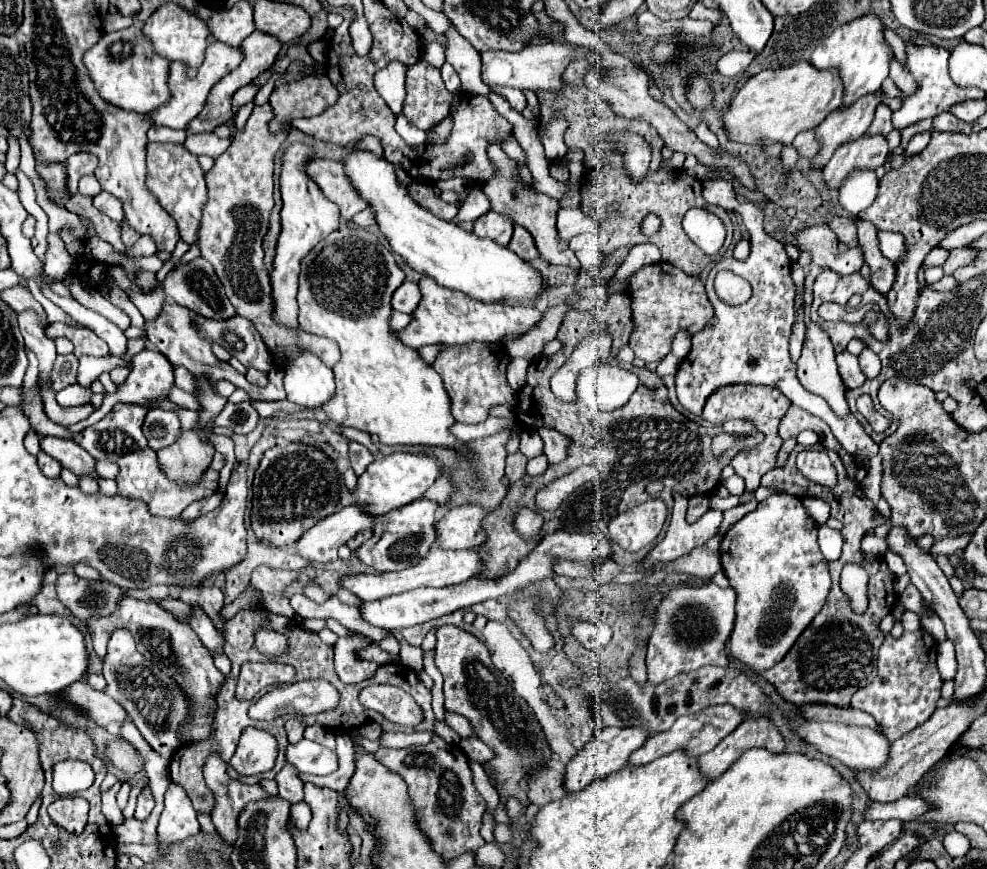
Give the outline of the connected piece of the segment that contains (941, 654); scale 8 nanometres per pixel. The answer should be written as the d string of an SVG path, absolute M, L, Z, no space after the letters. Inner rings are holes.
M943 642L939 644L937 650L937 668L943 680L951 680L957 674L957 660L955 660L955 646L953 642Z

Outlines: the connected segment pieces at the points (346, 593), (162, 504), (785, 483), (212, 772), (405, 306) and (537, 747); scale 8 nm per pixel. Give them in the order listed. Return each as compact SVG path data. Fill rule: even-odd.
M339 588L339 592L335 594L343 604L349 604L349 606L355 606L355 608L359 608L363 602L351 592L351 590L347 590L347 588Z
M115 404L115 408L103 420L75 434L75 442L85 448L95 460L105 460L107 446L107 460L119 464L119 474L115 480L118 493L122 497L143 500L149 512L155 516L179 516L191 502L207 498L217 490L219 474L215 470L205 470L199 484L183 484L179 480L169 480L169 476L165 476L165 472L161 470L155 452L147 446L147 438L141 432L145 414L147 410L135 404Z
M801 444L795 446L795 450L789 454L789 460L785 462L785 466L781 468L775 468L773 472L765 474L761 478L761 486L765 488L771 488L771 490L787 490L795 496L823 496L825 494L825 500L827 500L827 490L821 492L817 490L817 484L807 480L797 468L795 468L795 456L803 450Z
M215 752L209 754L203 766L203 778L207 788L215 796L215 808L211 812L213 824L231 846L235 842L235 820L239 818L243 804L251 800L267 798L269 794L263 792L257 784L249 786L249 784L243 784L241 780L229 778L229 774L225 772L225 766L227 764L221 762L221 758Z
M403 282L395 294L393 294L393 308L397 312L405 312L405 314L413 314L413 310L417 308L417 304L421 302L421 292L417 288L415 282Z
M457 626L437 628L435 666L439 668L445 680L443 690L447 712L465 716L475 730L475 738L479 738L495 752L495 758L489 760L487 764L497 780L499 796L505 800L513 796L523 806L529 806L531 802L527 798L525 786L527 778L539 768L547 766L553 752L527 700L517 696L511 684L503 680L503 674L493 666L491 654L487 652L485 644Z

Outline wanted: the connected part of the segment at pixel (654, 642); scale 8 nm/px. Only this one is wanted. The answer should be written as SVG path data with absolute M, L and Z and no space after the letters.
M717 584L671 590L659 606L657 626L647 648L649 682L657 686L669 678L695 672L703 666L727 668L729 656L725 652L725 640L733 630L735 600L737 594L733 588L721 588Z

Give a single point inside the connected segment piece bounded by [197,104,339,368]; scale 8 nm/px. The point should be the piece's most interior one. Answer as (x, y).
(240, 185)

